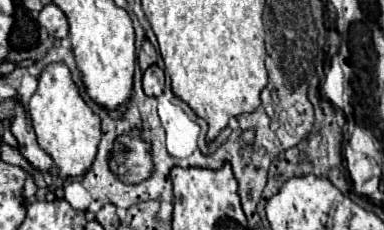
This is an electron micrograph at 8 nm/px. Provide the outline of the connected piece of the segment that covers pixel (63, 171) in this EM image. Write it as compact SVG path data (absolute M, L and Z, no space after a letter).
M51 63L39 75L39 87L33 93L29 105L31 121L37 133L37 141L45 153L51 155L55 165L59 167L61 177L79 177L83 175L97 153L97 145L101 141L101 121L99 115L85 103L75 81L71 79L71 71L65 63Z

